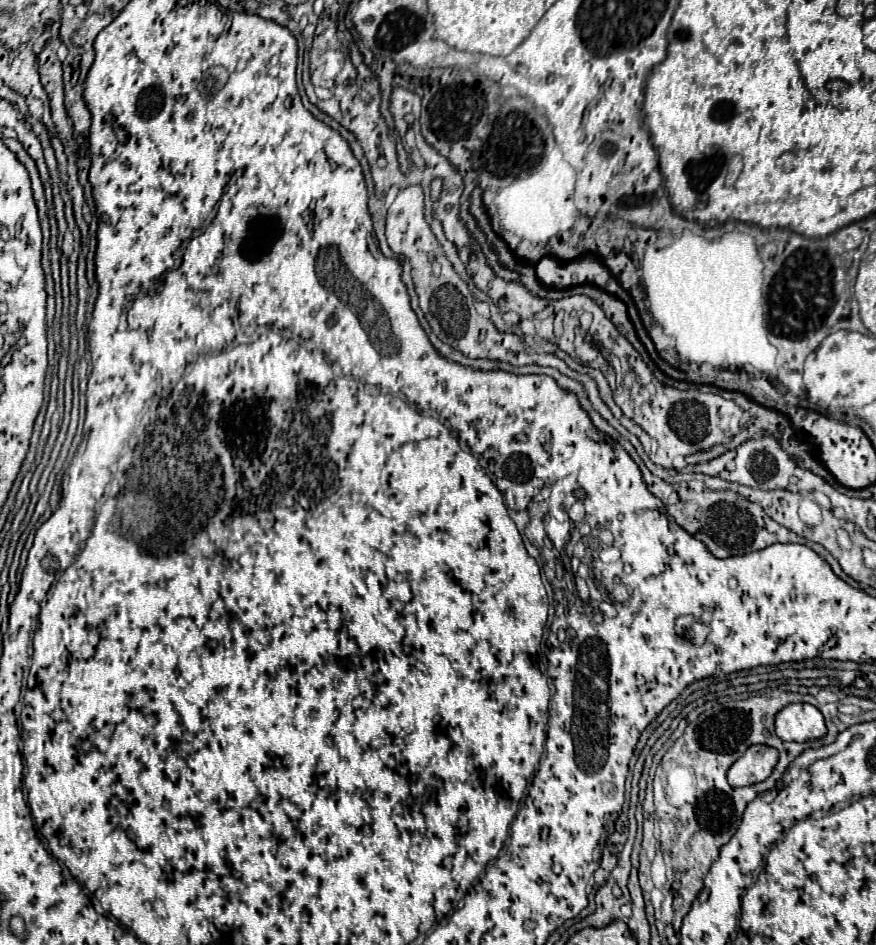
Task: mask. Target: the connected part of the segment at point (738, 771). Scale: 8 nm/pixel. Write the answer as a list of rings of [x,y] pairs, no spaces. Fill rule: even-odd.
[[[750,746],[742,758],[738,758],[728,770],[728,782],[732,786],[752,786],[766,780],[778,762],[778,750],[770,746]]]

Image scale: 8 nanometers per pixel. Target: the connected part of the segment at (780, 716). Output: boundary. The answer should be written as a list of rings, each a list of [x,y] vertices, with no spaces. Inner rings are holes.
[[[788,704],[776,714],[776,736],[786,742],[808,742],[826,732],[824,716],[812,704]]]

